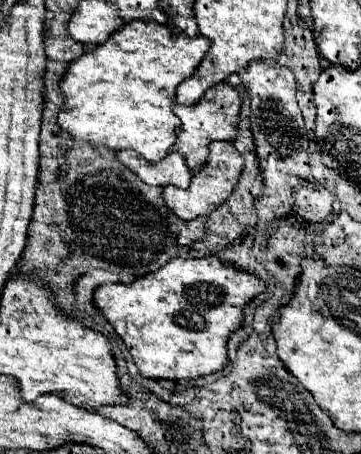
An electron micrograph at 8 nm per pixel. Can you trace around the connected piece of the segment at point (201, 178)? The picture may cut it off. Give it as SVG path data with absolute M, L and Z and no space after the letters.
M212 142L210 144L210 162L206 162L192 178L190 188L164 188L164 200L182 220L194 220L198 216L208 216L234 192L240 172L244 168L244 158L238 154L232 142Z

